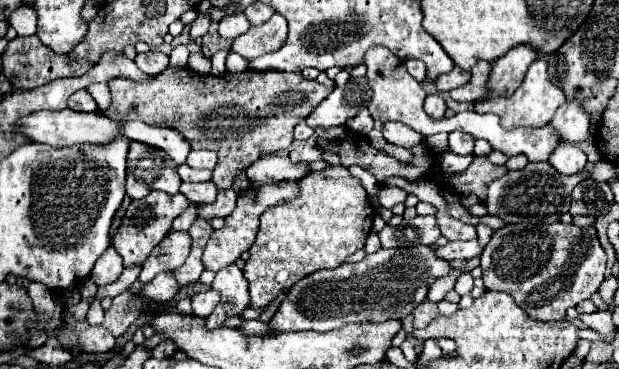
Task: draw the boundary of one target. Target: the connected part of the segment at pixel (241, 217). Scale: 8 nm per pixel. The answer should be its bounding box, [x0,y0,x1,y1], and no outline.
[203,180,299,272]

